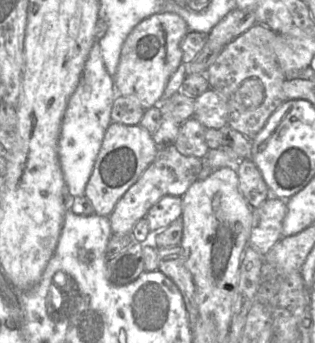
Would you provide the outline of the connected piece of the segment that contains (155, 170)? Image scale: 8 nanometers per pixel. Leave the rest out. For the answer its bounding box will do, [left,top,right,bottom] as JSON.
[109,144,203,234]

